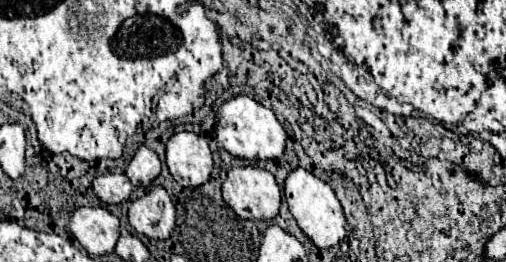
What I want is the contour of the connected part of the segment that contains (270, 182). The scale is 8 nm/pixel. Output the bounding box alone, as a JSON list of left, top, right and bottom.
[222,167,280,221]

